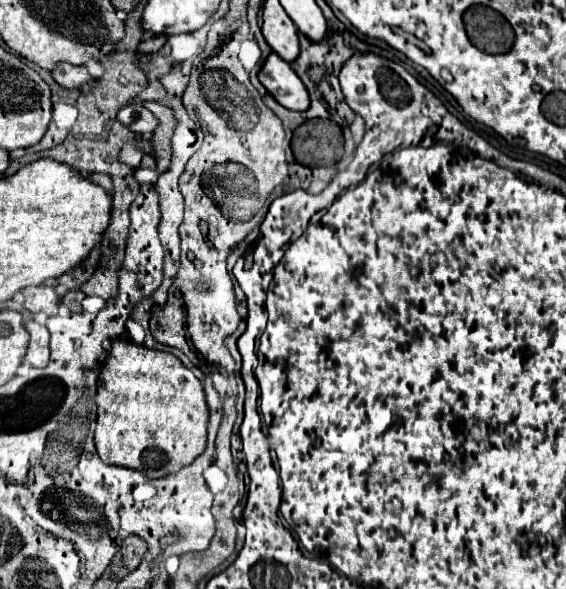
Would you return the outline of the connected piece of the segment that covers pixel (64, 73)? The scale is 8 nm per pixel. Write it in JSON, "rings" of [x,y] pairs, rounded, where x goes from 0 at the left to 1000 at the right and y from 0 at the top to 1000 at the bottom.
{"rings":[[[102,107],[92,117],[92,131],[117,151],[141,151],[159,138],[166,138],[148,110],[124,110],[124,107]]]}

